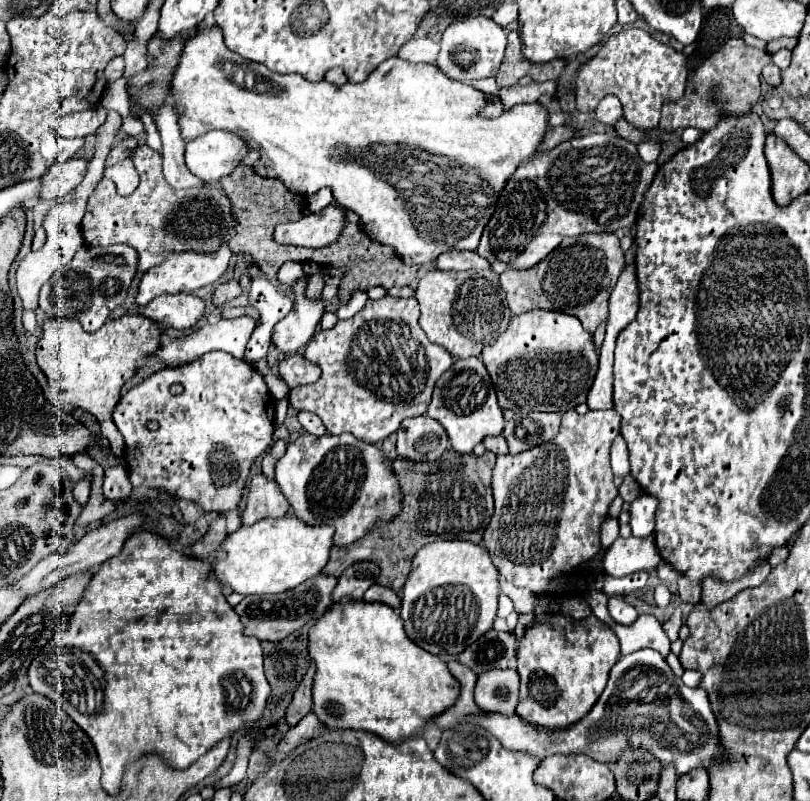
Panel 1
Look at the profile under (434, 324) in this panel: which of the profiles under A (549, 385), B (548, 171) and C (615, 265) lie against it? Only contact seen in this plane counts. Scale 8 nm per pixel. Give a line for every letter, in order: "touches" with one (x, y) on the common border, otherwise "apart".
A: touches (497, 337)
B: touches (494, 270)
C: touches (504, 295)

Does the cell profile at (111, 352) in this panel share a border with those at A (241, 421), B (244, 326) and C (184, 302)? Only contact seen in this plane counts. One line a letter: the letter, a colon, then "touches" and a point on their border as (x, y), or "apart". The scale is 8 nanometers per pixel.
A: touches (118, 430)
B: touches (155, 351)
C: touches (149, 319)

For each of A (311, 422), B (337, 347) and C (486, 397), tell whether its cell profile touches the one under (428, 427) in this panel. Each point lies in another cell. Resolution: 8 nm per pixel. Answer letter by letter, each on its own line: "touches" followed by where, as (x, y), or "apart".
A: apart
B: touches (409, 417)
C: touches (442, 427)

